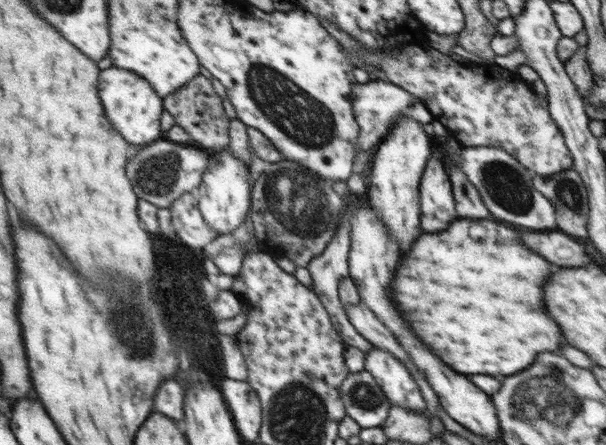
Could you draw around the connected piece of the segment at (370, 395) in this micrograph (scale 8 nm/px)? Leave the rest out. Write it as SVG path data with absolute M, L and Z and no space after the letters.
M365 369L345 377L340 384L340 397L346 415L361 429L382 427L392 407L374 376Z

